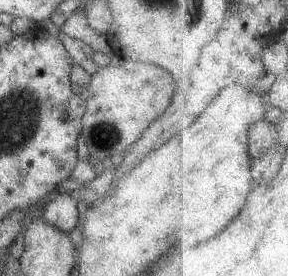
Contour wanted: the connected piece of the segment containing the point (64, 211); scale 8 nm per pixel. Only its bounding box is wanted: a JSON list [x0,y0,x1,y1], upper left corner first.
[42,190,77,233]

